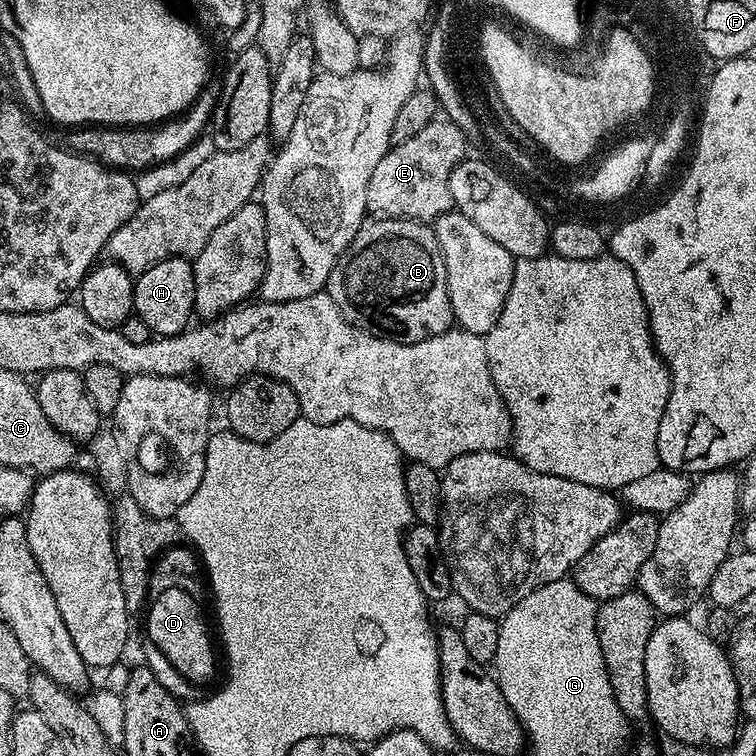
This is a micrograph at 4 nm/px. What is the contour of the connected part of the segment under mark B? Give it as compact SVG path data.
M368 218L350 242L350 246L338 258L330 274L326 291L344 315L345 320L366 328L385 338L405 344L422 342L453 327L450 294L446 286L446 266L442 250L438 246L435 231L419 220L394 220L391 218Z

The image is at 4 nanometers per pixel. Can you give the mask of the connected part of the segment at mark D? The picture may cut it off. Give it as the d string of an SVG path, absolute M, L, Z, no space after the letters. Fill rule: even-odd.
M166 590L152 596L146 608L146 636L168 659L168 664L180 676L188 680L208 680L216 672L216 652L212 649L212 636L203 620L201 601L186 590Z

